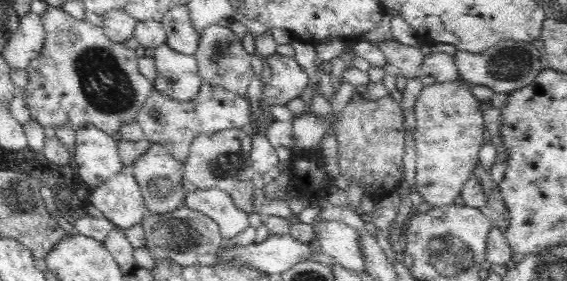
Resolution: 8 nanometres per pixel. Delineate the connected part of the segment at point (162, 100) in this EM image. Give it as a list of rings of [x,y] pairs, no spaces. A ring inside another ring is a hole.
[[[205,80],[196,96],[193,101],[180,103],[172,98],[160,95],[155,89],[152,89],[150,97],[148,97],[136,119],[148,140],[163,145],[182,163],[189,156],[192,140],[197,135],[211,134],[232,128],[240,129],[249,125],[253,119],[251,104],[245,96],[239,96],[219,86],[212,86]],[[153,110],[162,114],[162,118],[152,120],[150,112]]]

